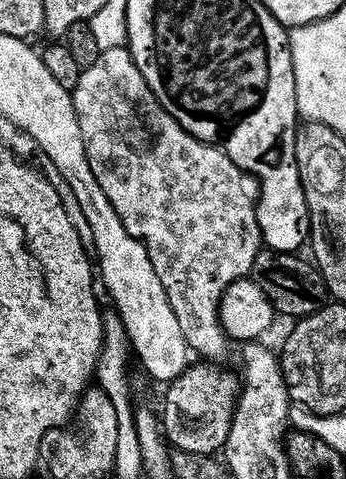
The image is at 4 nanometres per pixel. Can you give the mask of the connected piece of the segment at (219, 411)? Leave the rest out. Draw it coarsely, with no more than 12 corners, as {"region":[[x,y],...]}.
{"region":[[198,361],[169,380],[171,448],[223,450],[240,379]]}

